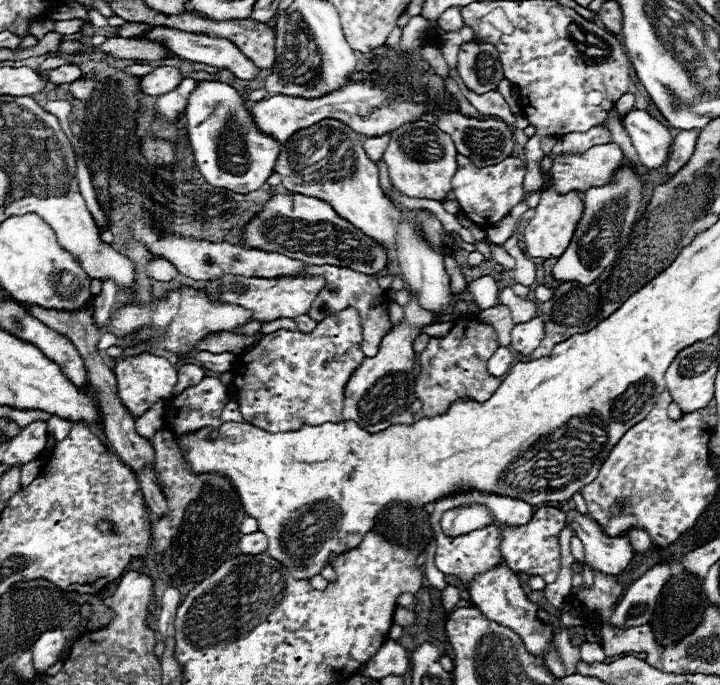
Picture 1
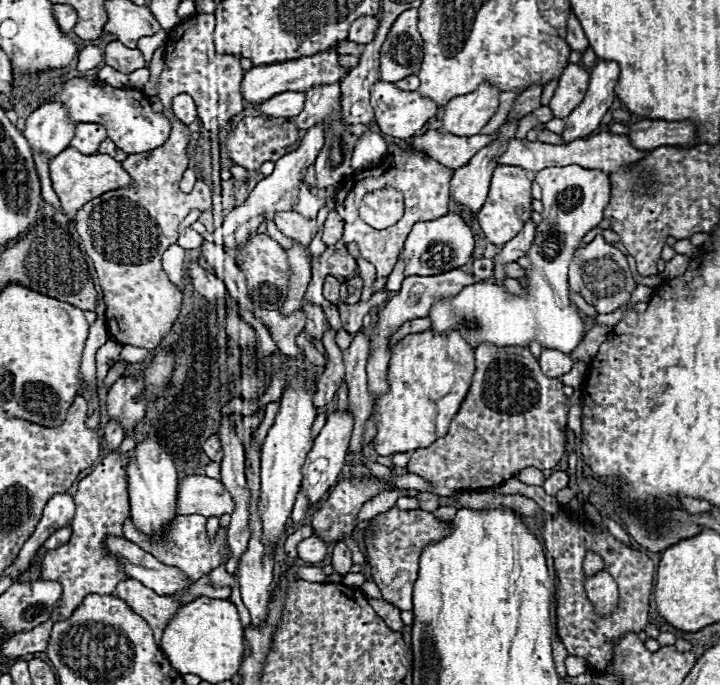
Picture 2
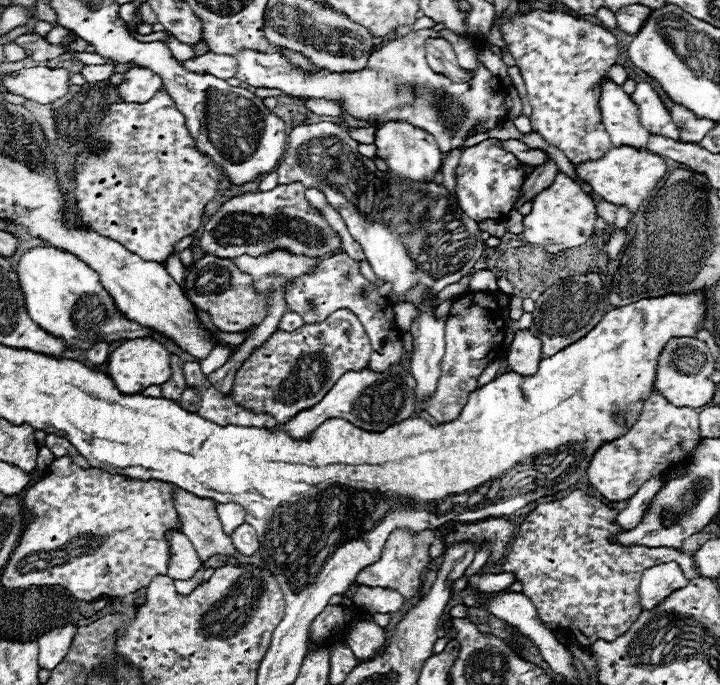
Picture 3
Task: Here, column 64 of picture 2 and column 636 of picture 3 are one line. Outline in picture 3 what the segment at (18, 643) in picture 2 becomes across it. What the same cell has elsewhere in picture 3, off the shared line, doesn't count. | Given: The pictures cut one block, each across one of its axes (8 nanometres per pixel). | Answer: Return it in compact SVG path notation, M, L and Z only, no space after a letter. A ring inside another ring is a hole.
M572 490L568 496L540 504L526 514L510 542L510 552L498 566L500 572L514 574L524 586L522 594L530 598L546 628L552 632L564 628L586 648L596 640L616 640L640 616L638 586L646 568L674 560L682 566L688 580L698 576L692 552L610 542L612 534L626 532L616 524L618 514L618 508L610 508L600 498Z

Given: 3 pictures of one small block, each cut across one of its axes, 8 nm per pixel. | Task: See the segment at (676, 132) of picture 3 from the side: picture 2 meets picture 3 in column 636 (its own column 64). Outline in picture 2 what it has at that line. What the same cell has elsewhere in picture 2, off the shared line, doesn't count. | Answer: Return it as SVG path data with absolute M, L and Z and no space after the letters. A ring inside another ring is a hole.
M84 78L68 80L48 102L62 102L72 122L94 122L106 128L108 138L126 154L140 154L162 146L170 134L170 122L150 108L148 96L132 88L112 88L106 84L88 84Z

